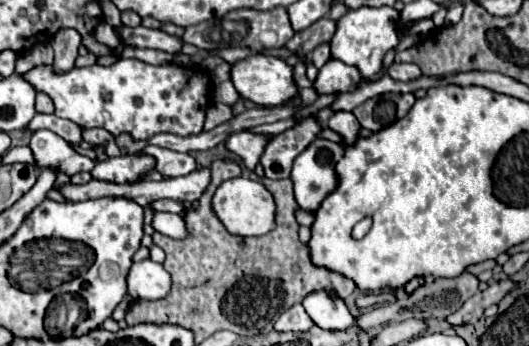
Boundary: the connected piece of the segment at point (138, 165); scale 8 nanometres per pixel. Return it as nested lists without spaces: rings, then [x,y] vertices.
[[[121,153],[119,157],[109,157],[97,163],[91,175],[93,179],[99,181],[131,185],[131,183],[139,183],[153,169],[155,169],[155,157],[145,153]]]

